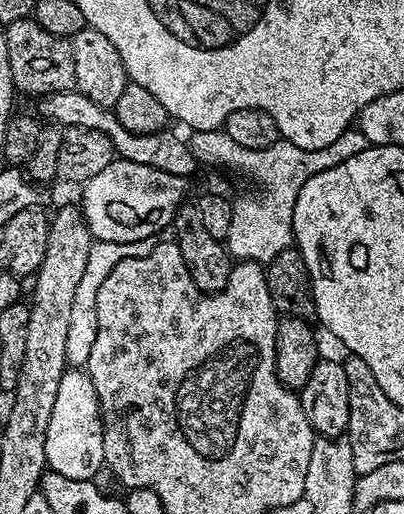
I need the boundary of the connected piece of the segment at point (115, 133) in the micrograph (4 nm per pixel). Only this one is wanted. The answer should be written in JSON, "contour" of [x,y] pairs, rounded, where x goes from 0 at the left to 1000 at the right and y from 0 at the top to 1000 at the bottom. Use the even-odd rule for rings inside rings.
{"contour":[[[188,177],[124,181],[119,189],[99,191],[97,204],[101,204],[104,220],[99,226],[114,237],[153,245],[161,251],[223,251],[265,263],[280,272],[282,300],[302,313],[354,317],[354,325],[384,325],[394,333],[413,333],[413,340],[443,340],[460,348],[475,346],[478,327],[493,321],[493,313],[468,292],[455,265],[436,267],[433,261],[418,259],[421,255],[366,259],[364,263],[314,255],[314,247],[304,247],[304,239],[295,239],[295,232],[282,224],[277,212],[257,212],[245,208],[245,200],[225,200],[225,193],[215,193],[215,185],[203,181]]]}

